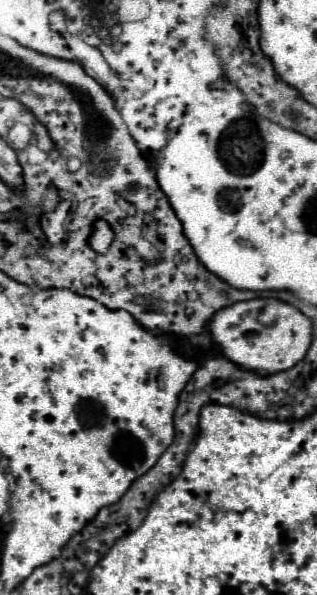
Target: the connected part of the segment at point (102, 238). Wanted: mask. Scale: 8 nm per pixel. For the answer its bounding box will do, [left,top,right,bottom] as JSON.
[90,221,114,253]

